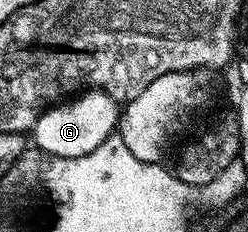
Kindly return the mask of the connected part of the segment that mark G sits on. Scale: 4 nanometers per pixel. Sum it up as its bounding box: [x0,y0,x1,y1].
[33,88,120,158]

